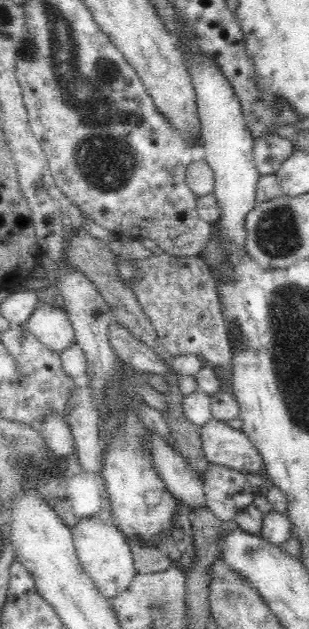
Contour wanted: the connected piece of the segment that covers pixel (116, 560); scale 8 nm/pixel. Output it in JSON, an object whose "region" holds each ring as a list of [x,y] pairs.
{"region":[[[84,518],[71,527],[71,535],[82,568],[106,600],[111,601],[129,587],[137,572],[130,545],[123,533],[101,520]]]}

